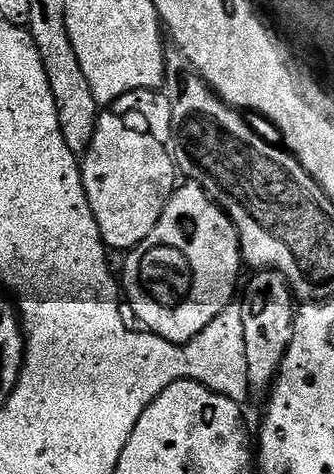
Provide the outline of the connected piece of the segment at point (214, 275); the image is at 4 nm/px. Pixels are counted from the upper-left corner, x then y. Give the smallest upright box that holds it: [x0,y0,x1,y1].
[120,181,244,345]

